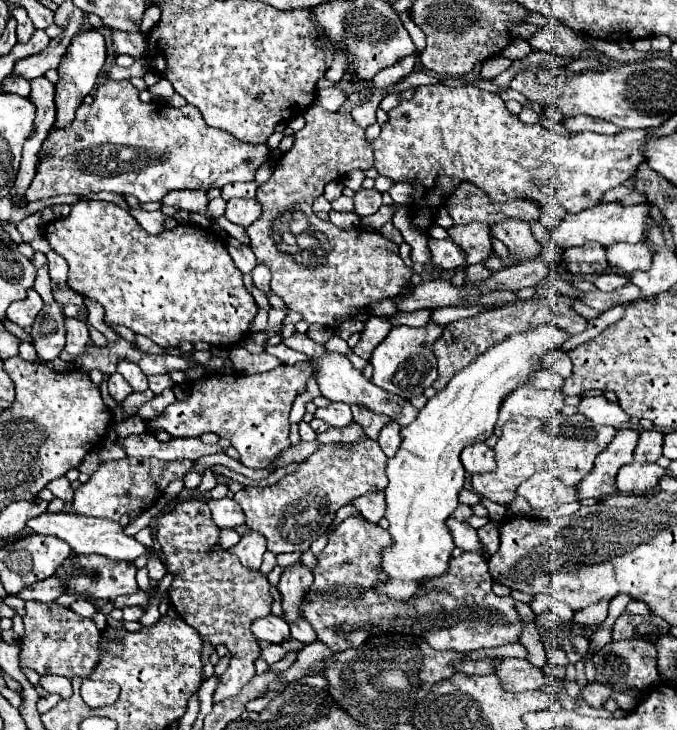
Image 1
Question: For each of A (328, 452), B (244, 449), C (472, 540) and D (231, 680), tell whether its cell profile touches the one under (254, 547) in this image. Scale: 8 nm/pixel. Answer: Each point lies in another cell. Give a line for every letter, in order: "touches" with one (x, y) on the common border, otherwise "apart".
A: touches (262, 536)
B: apart
C: apart
D: touches (240, 561)

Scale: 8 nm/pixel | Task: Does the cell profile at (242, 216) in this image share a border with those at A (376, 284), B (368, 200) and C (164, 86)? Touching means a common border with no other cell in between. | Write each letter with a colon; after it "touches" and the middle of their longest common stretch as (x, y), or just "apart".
A: touches (260, 212)
B: apart
C: apart

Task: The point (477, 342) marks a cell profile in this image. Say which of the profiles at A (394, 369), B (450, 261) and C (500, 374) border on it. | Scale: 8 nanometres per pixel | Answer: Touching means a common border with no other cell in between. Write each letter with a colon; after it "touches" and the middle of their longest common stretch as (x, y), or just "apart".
A: touches (436, 357)
B: apart
C: touches (502, 341)

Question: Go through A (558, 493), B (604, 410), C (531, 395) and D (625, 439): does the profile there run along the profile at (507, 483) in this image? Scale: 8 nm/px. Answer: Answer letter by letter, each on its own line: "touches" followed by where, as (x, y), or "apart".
A: touches (551, 473)
B: touches (598, 423)
C: touches (514, 417)
D: touches (595, 458)

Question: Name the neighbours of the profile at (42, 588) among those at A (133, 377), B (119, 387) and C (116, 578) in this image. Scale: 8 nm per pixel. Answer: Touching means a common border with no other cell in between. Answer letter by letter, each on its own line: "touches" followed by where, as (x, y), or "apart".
A: apart
B: apart
C: touches (62, 582)

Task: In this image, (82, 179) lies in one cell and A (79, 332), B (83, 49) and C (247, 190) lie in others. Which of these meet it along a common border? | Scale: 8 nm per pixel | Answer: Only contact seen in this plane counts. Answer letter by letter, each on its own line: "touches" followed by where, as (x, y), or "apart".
A: apart
B: touches (72, 119)
C: touches (236, 181)

